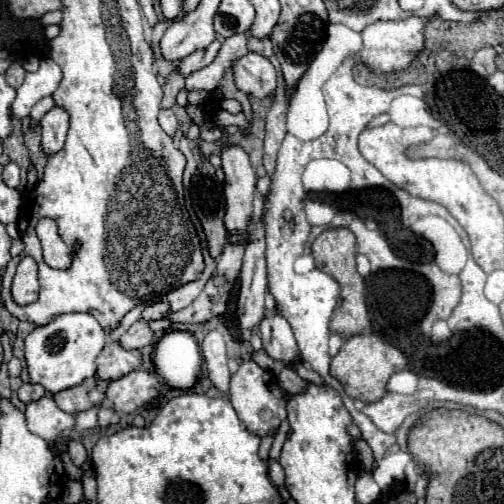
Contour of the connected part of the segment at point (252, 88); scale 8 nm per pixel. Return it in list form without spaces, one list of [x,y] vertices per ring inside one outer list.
[[[248,53],[234,63],[236,87],[252,97],[268,97],[276,89],[276,69],[260,53]]]

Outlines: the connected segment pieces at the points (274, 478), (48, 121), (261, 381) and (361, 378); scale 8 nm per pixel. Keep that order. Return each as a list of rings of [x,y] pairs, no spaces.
[[[268,461],[268,477],[276,487],[284,487],[284,469],[280,467],[278,461]]]
[[[54,107],[52,111],[48,111],[42,121],[42,151],[46,155],[54,155],[64,147],[66,141],[66,133],[68,133],[68,125],[70,125],[70,117],[64,109]]]
[[[244,361],[232,375],[230,403],[246,429],[258,437],[264,437],[268,433],[276,435],[278,425],[286,419],[286,393],[278,387],[278,381],[254,361]]]
[[[374,333],[372,335],[354,335],[354,337],[346,339],[342,343],[338,355],[332,357],[332,363],[330,363],[330,373],[332,373],[332,377],[336,377],[342,383],[346,395],[352,399],[360,399],[364,403],[374,403],[380,397],[384,397],[388,377],[392,373],[402,370],[411,370],[402,351],[398,347],[386,343],[382,337],[378,337]]]

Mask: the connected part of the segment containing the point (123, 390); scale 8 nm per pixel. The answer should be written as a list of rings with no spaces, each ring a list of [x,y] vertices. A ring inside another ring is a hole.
[[[134,369],[132,373],[110,381],[106,397],[112,409],[118,413],[134,413],[136,409],[148,405],[160,393],[160,381],[156,373],[146,373]]]

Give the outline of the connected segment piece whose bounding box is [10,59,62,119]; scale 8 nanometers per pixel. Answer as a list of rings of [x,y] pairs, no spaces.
[[[42,59],[40,67],[32,73],[26,73],[22,85],[16,89],[16,99],[12,101],[10,113],[14,119],[28,117],[34,103],[38,103],[42,97],[48,97],[56,91],[60,83],[60,69],[56,69],[56,63],[52,59]]]

